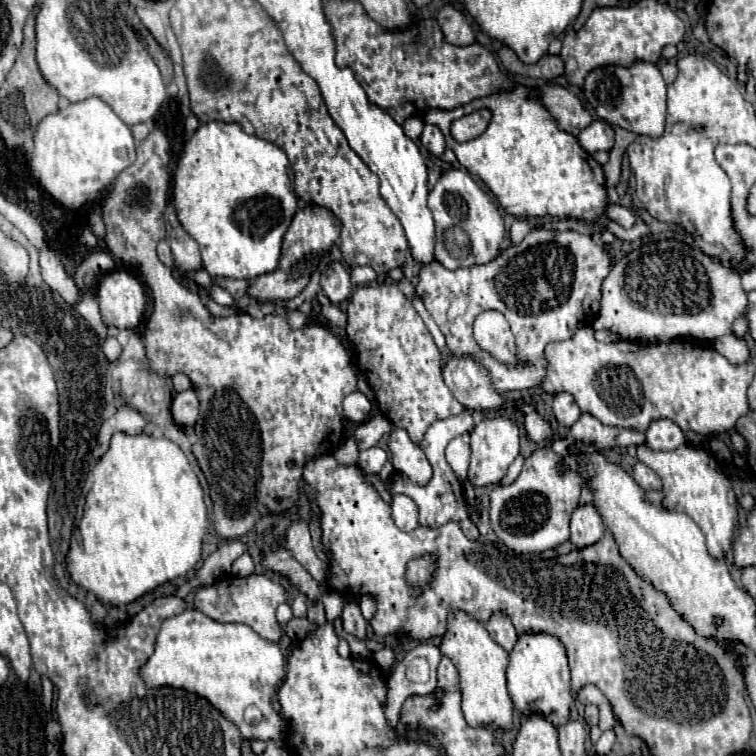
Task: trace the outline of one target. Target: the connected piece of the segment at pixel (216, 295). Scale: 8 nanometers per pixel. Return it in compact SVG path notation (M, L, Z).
M213 286L210 288L209 292L213 300L218 304L236 307L235 300L225 289L222 289L218 286Z

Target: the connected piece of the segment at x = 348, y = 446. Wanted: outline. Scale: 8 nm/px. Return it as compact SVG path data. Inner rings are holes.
M347 438L345 444L335 452L335 458L341 462L341 464L355 464L357 458L359 458L359 450L357 450L357 444L353 438Z

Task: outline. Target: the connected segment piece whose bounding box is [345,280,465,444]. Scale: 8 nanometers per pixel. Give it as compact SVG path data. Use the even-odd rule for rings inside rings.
M385 280L359 286L347 302L347 336L357 346L359 372L375 392L383 416L409 432L419 444L425 430L441 418L461 414L465 408L451 396L441 376L441 352L433 336L397 282Z

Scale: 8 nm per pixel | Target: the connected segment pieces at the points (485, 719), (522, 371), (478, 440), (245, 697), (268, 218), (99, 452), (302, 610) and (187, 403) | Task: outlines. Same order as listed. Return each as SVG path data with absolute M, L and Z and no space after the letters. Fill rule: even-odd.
M453 610L447 616L447 630L441 638L439 644L441 654L449 656L453 664L459 670L461 678L461 694L463 694L463 714L465 720L471 726L487 726L487 728L511 728L511 712L513 712L513 702L507 692L507 680L505 680L505 670L507 670L507 650L499 646L489 632L485 630L483 622L473 618L471 614L463 610Z
M537 224L521 244L505 248L489 264L453 272L439 262L423 266L415 292L425 302L425 308L447 338L447 348L453 354L475 354L475 358L491 370L491 378L499 392L529 390L545 380L545 346L549 342L567 340L575 330L595 322L601 308L601 284L609 270L609 252L595 244L591 236L575 230L551 230ZM485 310L501 310L511 324L517 342L517 366L497 362L475 344L473 320Z
M485 418L471 430L469 482L473 486L499 484L511 462L519 456L519 428L511 418Z
M185 610L163 622L155 652L143 666L147 686L173 686L207 698L231 720L243 738L283 740L285 724L273 700L285 678L285 656L279 644L263 640L245 624L219 624L199 610ZM251 708L251 720L247 710Z
M207 122L201 124L185 144L173 178L171 201L177 210L177 218L185 232L197 240L203 268L211 276L253 280L277 268L283 234L297 210L289 160L277 144L245 134L239 124Z
M121 406L111 418L107 418L101 424L99 430L99 438L97 438L97 446L95 446L95 458L101 458L107 448L109 448L109 440L115 432L127 432L127 434L141 434L145 428L147 420L133 408L129 406Z
M298 594L293 603L291 604L291 609L293 612L294 617L302 618L306 617L307 615L307 599L305 595Z
M193 388L175 394L171 414L179 426L193 426L199 414L199 400Z

